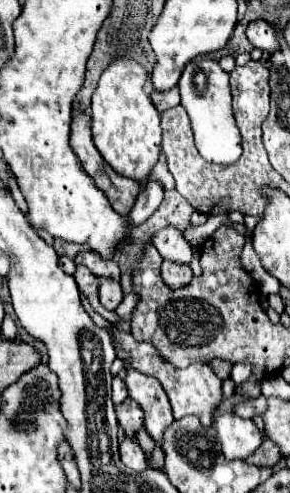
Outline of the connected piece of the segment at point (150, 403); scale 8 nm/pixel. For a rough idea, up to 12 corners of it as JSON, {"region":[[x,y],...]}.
{"region":[[127,367],[129,397],[145,411],[145,429],[161,445],[175,421],[161,385]]}

